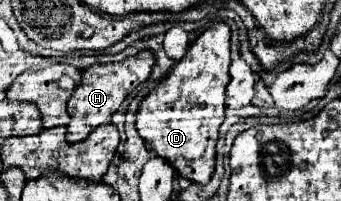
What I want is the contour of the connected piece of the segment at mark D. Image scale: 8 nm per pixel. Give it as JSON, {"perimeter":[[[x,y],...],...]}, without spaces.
{"perimeter":[[[220,22],[220,24],[214,24],[208,32],[204,32],[188,48],[186,56],[166,74],[162,82],[156,84],[156,88],[140,102],[136,112],[136,130],[140,138],[150,144],[150,150],[156,156],[164,158],[178,172],[178,176],[196,184],[210,182],[214,174],[218,128],[222,126],[224,112],[226,112],[224,92],[230,82],[228,66],[230,66],[230,28],[224,22]]]}

